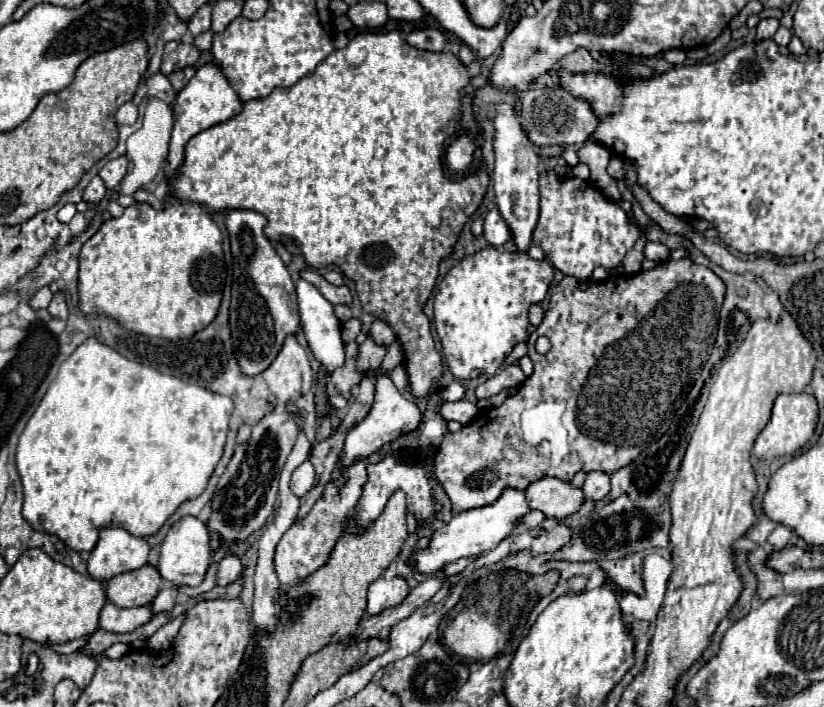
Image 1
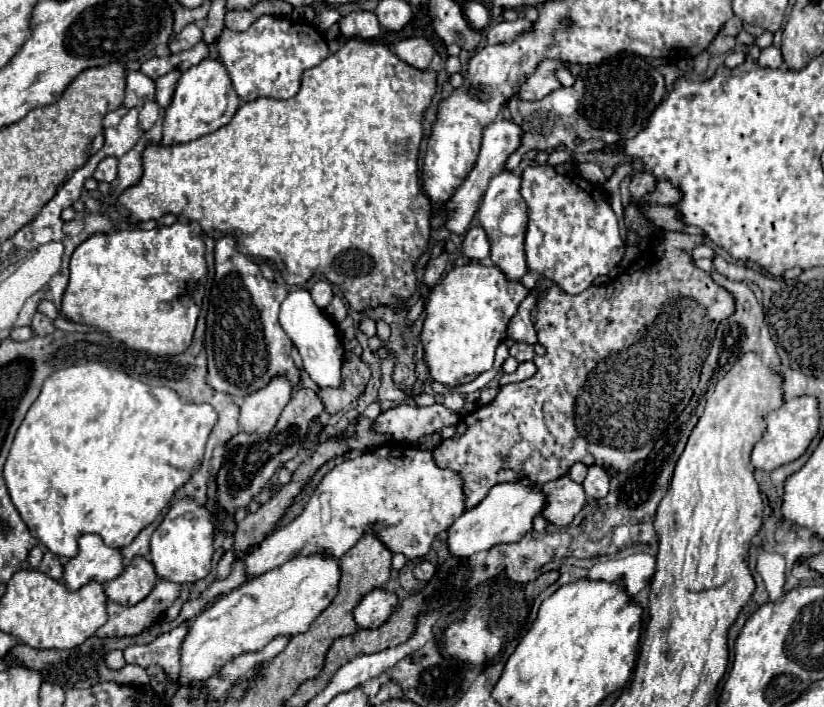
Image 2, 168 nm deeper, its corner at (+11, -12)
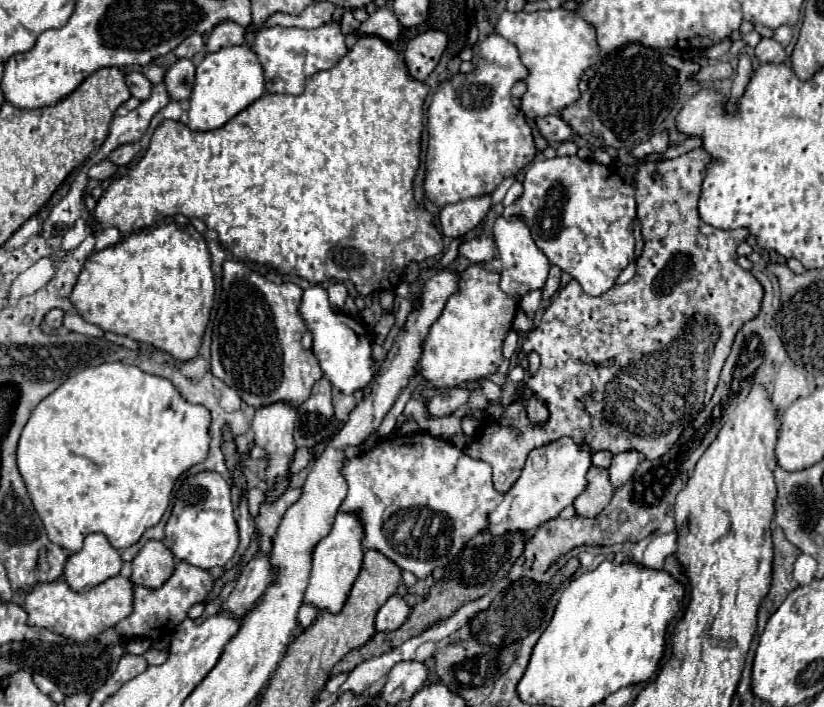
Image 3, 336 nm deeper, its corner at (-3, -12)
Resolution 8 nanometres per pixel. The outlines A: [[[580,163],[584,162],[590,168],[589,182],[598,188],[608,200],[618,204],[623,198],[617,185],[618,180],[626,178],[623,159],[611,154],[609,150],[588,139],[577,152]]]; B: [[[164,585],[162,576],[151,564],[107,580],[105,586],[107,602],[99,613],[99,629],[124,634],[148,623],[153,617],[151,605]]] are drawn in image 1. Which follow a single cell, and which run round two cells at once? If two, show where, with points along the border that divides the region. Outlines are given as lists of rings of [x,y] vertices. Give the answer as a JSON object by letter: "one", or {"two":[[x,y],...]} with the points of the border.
{"A":{"two":[[612,154],[609,157],[606,170],[616,181]]},"B":{"two":[[107,601],[109,600],[119,607],[150,605]]}}

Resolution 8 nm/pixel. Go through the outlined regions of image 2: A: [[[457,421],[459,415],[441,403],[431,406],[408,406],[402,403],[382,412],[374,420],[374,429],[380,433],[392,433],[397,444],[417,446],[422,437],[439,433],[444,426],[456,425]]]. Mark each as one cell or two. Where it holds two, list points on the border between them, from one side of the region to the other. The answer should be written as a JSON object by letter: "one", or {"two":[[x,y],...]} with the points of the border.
{"A":"one"}

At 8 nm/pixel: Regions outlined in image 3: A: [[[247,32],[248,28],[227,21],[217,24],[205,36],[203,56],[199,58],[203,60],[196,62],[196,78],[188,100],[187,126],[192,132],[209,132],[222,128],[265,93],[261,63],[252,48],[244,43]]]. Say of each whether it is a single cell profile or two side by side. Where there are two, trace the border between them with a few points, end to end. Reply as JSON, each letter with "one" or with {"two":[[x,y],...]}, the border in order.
{"A":{"two":[[244,44],[221,47],[213,53],[203,55]]}}

